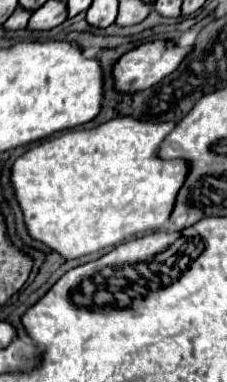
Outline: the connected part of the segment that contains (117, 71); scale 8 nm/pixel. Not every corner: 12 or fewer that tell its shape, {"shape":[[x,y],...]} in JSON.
{"shape":[[141,44],[113,68],[115,88],[139,92],[177,70],[191,48]]}

